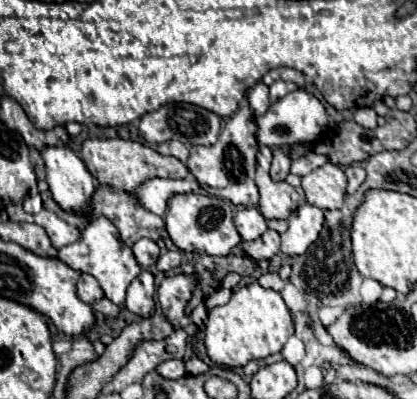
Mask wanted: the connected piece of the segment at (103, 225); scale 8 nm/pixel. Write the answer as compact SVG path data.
M103 215L91 219L81 229L81 237L75 243L61 247L57 251L57 259L63 261L65 265L69 265L75 271L93 275L99 281L105 297L111 299L117 305L121 305L125 301L125 291L127 291L129 283L143 271L141 265L137 265L133 251L119 239L119 231L115 229L115 225Z

